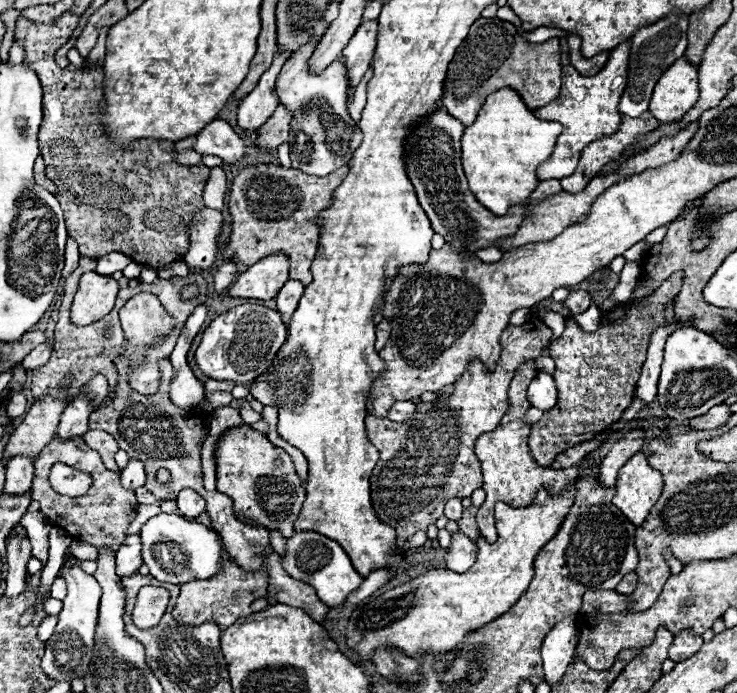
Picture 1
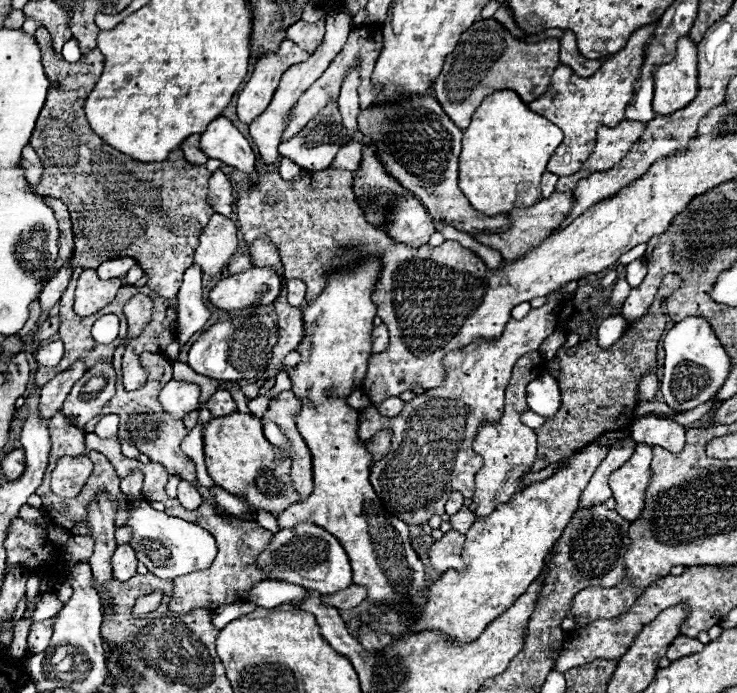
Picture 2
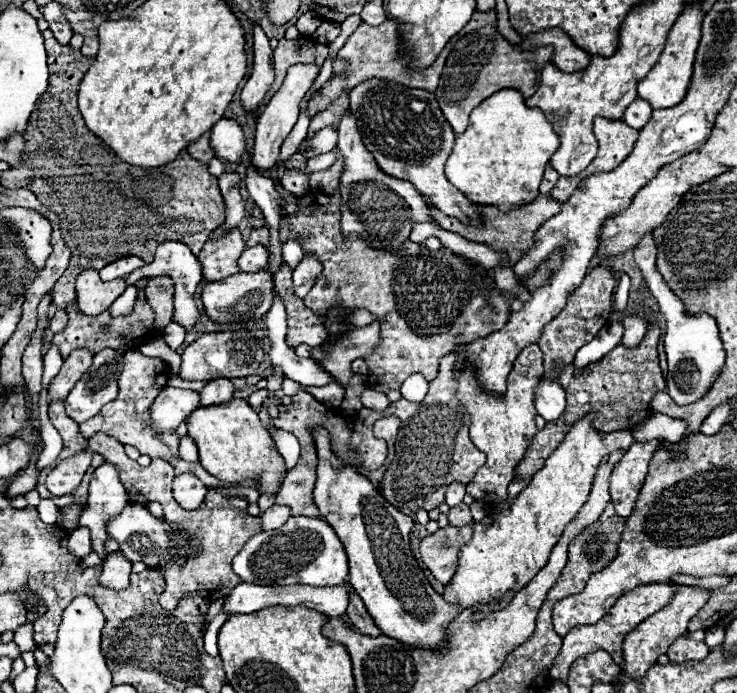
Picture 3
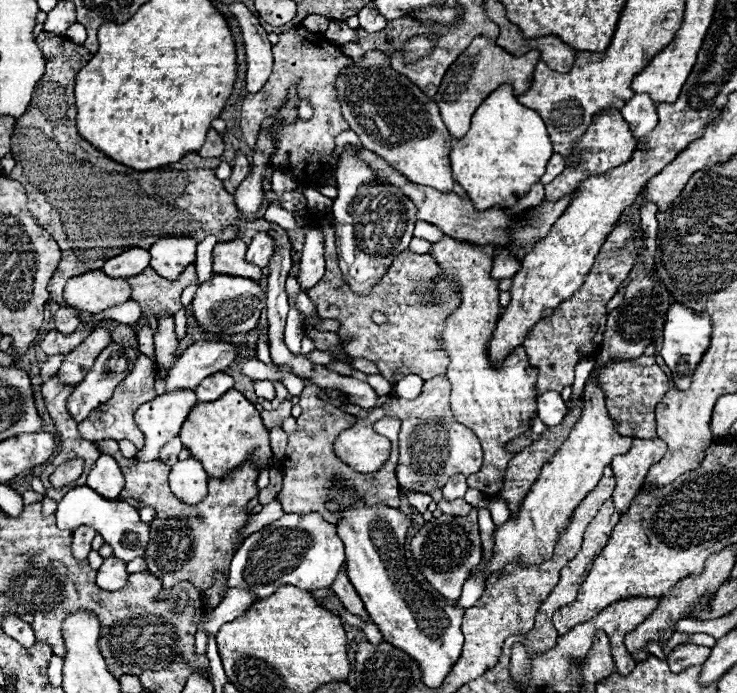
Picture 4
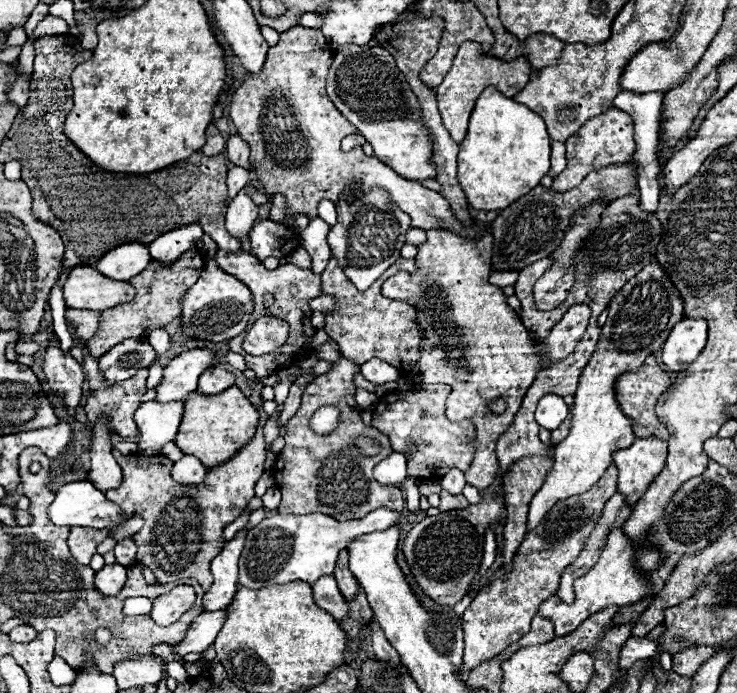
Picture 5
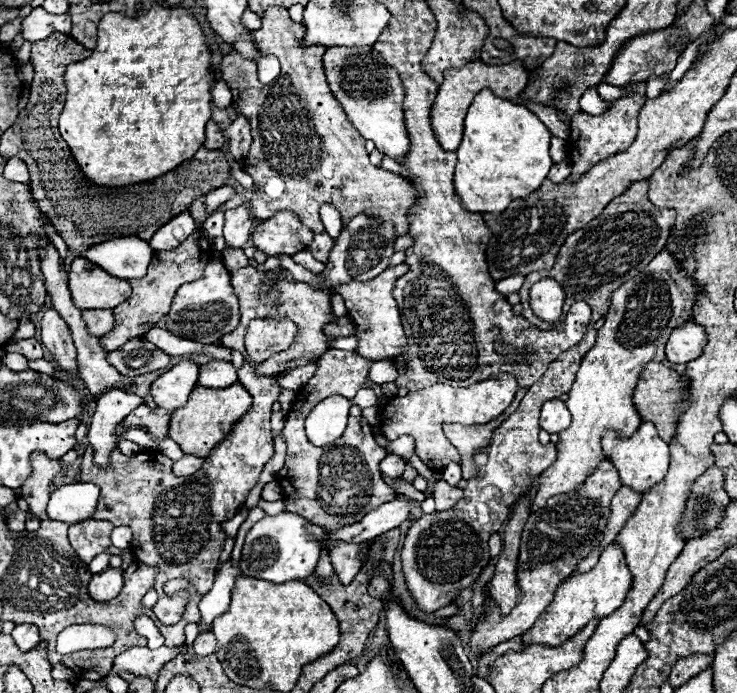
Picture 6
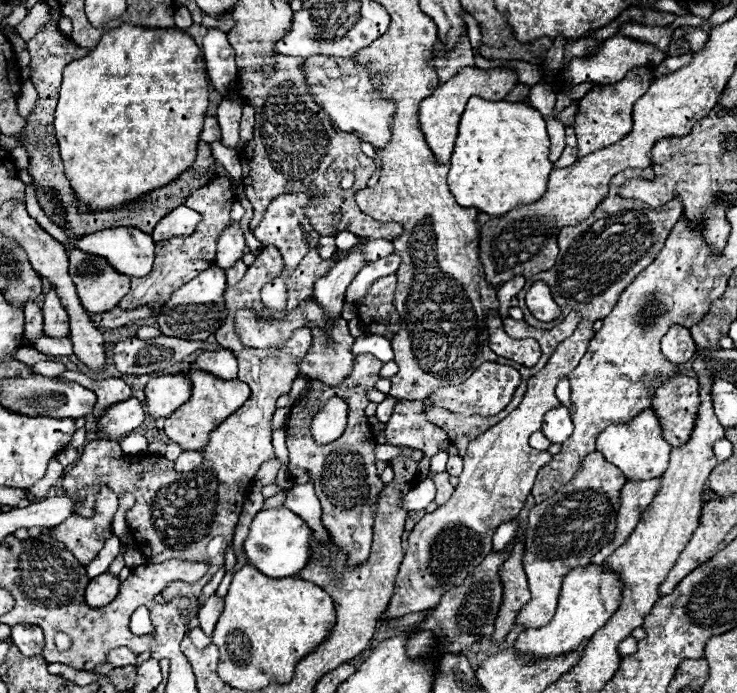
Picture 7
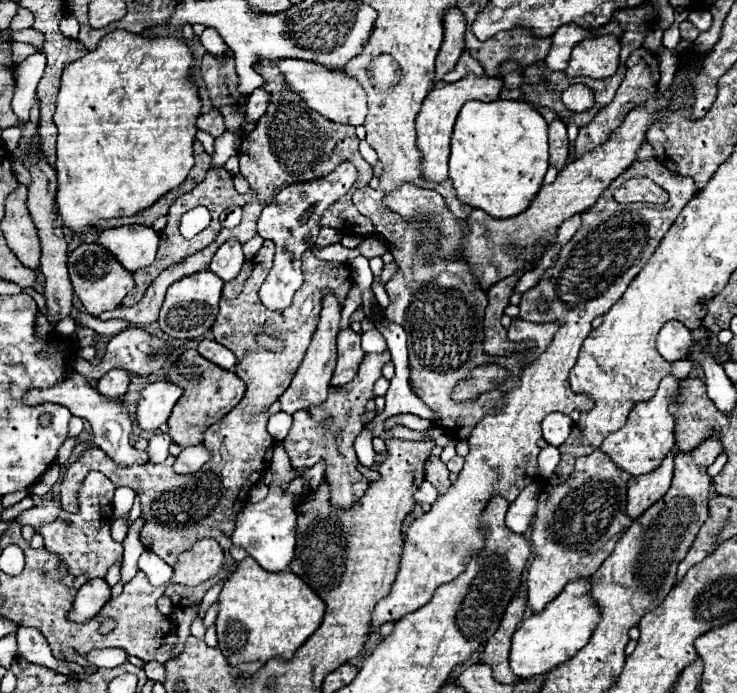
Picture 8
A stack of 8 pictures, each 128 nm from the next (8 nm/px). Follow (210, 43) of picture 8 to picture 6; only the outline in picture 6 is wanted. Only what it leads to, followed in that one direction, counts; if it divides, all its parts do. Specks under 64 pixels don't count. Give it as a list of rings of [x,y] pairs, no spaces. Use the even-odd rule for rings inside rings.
[[[216,70],[216,82],[214,82],[214,86],[212,86],[212,102],[216,104],[216,108],[220,108],[220,110],[224,110],[224,108],[228,108],[230,106],[230,92],[228,92],[228,86],[224,84],[224,80],[220,78],[220,72]]]

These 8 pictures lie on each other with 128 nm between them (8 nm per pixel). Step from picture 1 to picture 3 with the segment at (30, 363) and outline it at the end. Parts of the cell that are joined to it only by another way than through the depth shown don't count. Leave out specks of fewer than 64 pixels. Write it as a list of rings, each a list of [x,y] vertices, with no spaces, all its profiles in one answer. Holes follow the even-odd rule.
[[[50,346],[48,352],[44,354],[44,374],[42,374],[42,386],[44,386],[44,390],[42,390],[42,394],[46,394],[46,386],[58,374],[60,366],[62,366],[60,350],[58,350],[58,346]]]

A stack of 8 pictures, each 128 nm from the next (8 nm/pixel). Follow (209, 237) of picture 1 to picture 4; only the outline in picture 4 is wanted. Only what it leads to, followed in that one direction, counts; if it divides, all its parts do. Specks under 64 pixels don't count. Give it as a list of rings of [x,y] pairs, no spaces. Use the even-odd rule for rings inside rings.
[[[236,238],[232,242],[220,242],[214,248],[214,274],[230,274],[230,276],[242,276],[252,280],[262,280],[262,270],[250,262],[244,260],[246,244]]]

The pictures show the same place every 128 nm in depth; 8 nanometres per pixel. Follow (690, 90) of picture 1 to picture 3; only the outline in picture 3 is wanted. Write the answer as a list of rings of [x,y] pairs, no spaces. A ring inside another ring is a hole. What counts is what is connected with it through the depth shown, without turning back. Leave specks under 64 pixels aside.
[[[692,4],[690,8],[684,8],[678,20],[674,22],[670,36],[666,40],[666,46],[660,54],[660,60],[654,64],[654,68],[640,80],[638,84],[638,96],[648,100],[652,108],[672,108],[680,104],[688,92],[688,84],[692,80],[692,66],[694,66],[694,54],[700,42],[700,24],[702,24],[702,12],[700,4]]]

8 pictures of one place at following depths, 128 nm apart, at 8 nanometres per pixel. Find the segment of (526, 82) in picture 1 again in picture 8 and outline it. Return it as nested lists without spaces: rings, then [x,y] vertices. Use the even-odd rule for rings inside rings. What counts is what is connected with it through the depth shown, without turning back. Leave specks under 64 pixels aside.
[[[466,74],[462,80],[452,82],[452,84],[442,84],[434,88],[422,102],[422,108],[416,116],[416,132],[418,132],[418,148],[422,152],[422,170],[428,180],[446,180],[448,178],[448,156],[450,156],[450,136],[452,128],[456,122],[456,116],[460,108],[468,100],[482,100],[482,102],[494,102],[498,100],[502,90],[502,78],[492,78],[492,76],[476,76],[476,74]]]

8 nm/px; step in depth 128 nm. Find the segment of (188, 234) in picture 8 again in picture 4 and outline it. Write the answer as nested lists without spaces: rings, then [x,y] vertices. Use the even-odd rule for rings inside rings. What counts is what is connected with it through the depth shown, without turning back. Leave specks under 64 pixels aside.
[[[160,238],[150,248],[150,266],[158,276],[176,280],[188,264],[196,260],[196,240],[194,238]]]

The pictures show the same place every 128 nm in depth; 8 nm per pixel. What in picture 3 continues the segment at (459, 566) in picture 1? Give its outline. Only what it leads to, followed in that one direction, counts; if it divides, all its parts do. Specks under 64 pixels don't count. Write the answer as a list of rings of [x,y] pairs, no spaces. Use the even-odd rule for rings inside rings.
[[[472,524],[462,528],[456,526],[440,528],[436,534],[430,534],[420,542],[422,558],[438,582],[448,584],[452,580],[452,574],[458,566],[458,552],[462,544],[470,542],[470,538]]]

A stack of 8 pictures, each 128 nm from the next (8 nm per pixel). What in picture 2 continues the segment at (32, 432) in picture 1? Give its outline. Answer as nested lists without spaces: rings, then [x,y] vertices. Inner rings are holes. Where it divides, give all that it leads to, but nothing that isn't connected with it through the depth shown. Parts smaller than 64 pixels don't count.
[[[82,360],[74,362],[68,370],[56,374],[42,390],[40,390],[40,402],[38,402],[38,414],[40,420],[44,424],[48,424],[48,420],[62,408],[68,392],[72,390],[72,384],[76,384],[76,380],[80,380],[80,376],[84,376],[86,372],[86,364]]]

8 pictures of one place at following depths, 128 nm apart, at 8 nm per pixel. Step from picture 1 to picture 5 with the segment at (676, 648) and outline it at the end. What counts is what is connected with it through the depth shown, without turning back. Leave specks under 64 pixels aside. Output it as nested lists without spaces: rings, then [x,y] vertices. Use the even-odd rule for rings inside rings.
[[[712,646],[684,648],[684,652],[678,652],[672,656],[672,670],[680,676],[692,676],[714,654],[716,654],[716,650]]]

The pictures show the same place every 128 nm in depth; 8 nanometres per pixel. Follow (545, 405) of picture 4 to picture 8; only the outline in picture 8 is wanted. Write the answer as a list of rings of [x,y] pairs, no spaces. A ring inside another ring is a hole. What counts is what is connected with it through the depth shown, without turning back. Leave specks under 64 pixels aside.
[[[552,412],[544,418],[542,422],[542,434],[544,434],[544,440],[550,444],[550,446],[560,446],[566,442],[566,438],[570,436],[570,430],[572,430],[572,420],[570,416],[562,414],[562,412]]]

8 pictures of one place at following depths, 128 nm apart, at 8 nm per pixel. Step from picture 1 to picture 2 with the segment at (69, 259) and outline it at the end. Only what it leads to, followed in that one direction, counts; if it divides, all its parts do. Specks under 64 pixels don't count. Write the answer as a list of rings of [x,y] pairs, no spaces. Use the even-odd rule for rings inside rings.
[[[70,260],[64,262],[64,266],[58,270],[58,274],[48,282],[48,286],[44,286],[42,294],[40,294],[40,306],[42,306],[42,320],[48,318],[48,312],[50,308],[60,300],[64,288],[68,286],[68,280],[72,278],[72,266],[70,266]]]

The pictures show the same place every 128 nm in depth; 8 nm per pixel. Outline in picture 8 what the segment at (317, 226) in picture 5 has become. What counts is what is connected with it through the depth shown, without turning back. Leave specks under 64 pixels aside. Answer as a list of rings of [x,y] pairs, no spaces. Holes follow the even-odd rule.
[[[320,228],[320,234],[318,234],[318,240],[316,240],[316,248],[326,248],[328,244],[338,244],[342,238],[340,230],[336,228]]]

